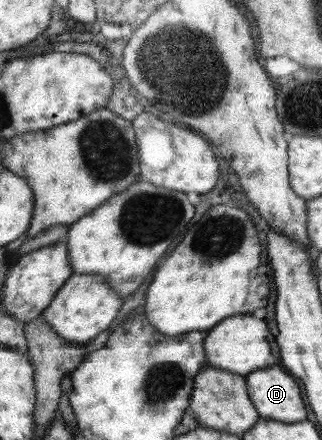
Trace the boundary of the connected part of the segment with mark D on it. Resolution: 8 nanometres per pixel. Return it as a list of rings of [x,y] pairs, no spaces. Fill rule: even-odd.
[[[278,366],[258,369],[247,374],[247,390],[252,390],[252,402],[260,410],[260,419],[291,423],[306,419],[306,408],[300,400],[298,384]]]

